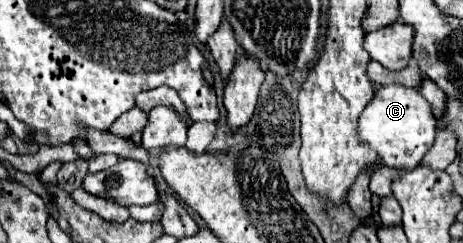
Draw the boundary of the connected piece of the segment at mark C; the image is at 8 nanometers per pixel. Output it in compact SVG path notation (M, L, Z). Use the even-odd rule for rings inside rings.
M389 84L381 86L375 92L375 98L361 112L357 132L361 142L381 158L383 166L395 168L397 172L409 172L421 164L433 144L435 116L431 114L427 100L415 88Z

